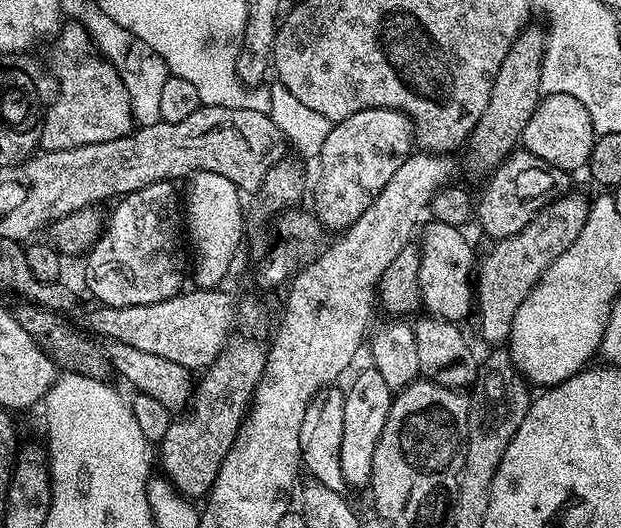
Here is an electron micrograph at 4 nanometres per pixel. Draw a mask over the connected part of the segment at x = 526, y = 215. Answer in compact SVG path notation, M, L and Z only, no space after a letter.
M524 149L513 150L488 179L491 180L488 181L483 196L480 199L478 196L477 199L477 223L479 219L484 233L491 241L508 239L521 233L521 229L525 229L525 225L533 221L537 212L548 207L551 200L559 199L572 190L572 176L568 172L555 168L548 161L543 161Z

